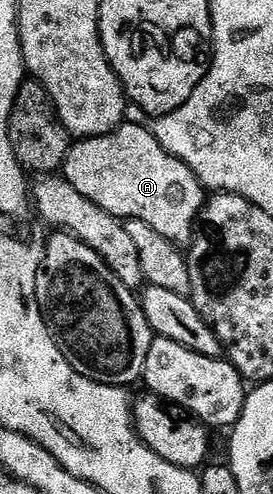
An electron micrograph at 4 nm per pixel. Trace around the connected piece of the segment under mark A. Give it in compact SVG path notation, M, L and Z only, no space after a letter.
M125 121L102 137L73 142L62 168L62 177L115 219L146 221L150 229L162 233L177 245L192 242L192 232L206 202L206 189L198 177L178 157L171 155L152 136L147 126Z

